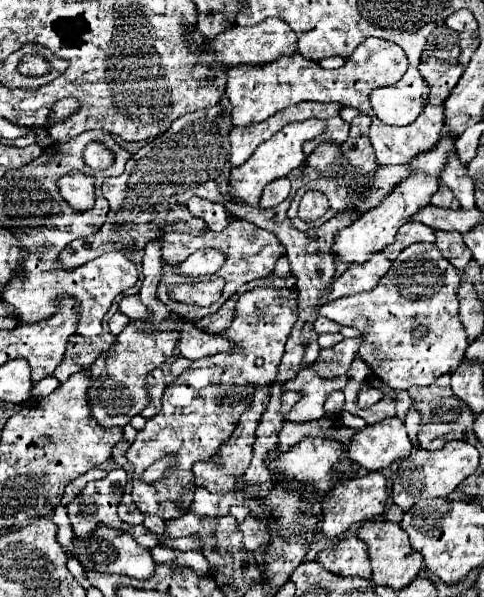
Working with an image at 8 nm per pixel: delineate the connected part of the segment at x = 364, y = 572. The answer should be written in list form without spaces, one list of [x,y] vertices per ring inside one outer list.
[[[347,535],[339,543],[319,551],[315,561],[335,575],[357,575],[363,579],[371,577],[367,545],[357,535]]]

